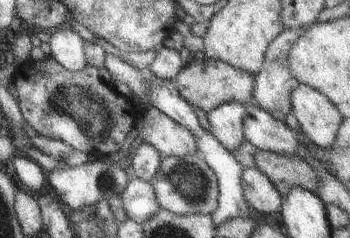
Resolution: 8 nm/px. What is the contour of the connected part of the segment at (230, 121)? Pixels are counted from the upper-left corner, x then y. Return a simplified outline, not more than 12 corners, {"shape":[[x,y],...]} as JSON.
{"shape":[[246,104],[206,111],[209,131],[232,152],[244,142]]}

